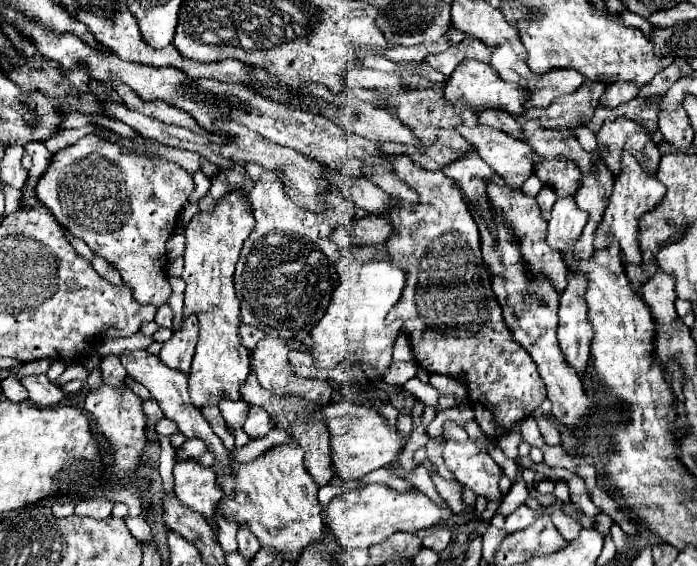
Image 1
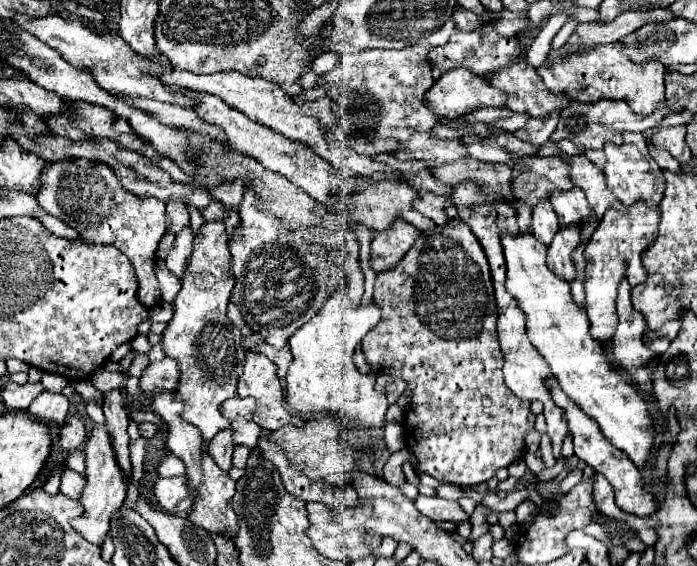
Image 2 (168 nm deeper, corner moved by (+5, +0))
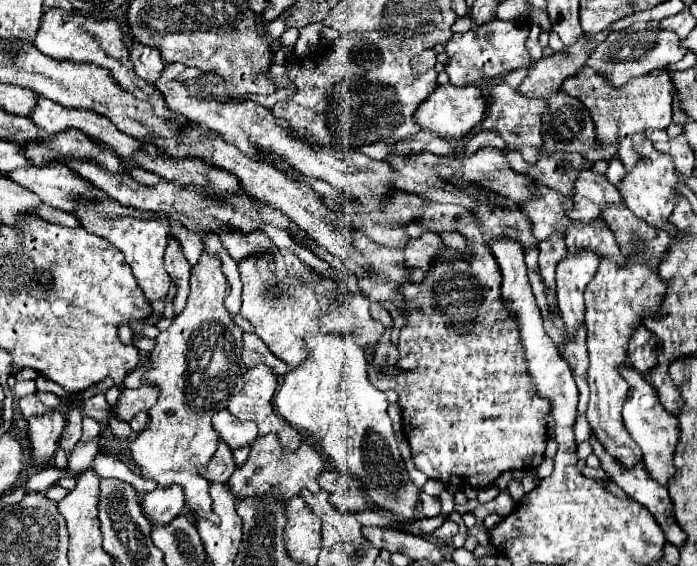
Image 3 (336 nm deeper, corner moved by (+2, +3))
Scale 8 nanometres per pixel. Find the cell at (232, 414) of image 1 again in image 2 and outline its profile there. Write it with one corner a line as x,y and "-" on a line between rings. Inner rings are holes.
231,428
227,430
221,430
211,442
209,442
209,456
213,456
215,464
229,472
233,466
231,466
231,454
233,454
233,432

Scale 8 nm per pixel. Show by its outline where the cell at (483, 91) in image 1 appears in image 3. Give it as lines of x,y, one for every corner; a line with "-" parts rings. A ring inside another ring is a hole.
446,83
446,85
436,85
436,89
420,103
414,117
416,117
416,123
422,125
422,129
430,129
442,137
458,141
484,119
486,107
488,107
488,99
482,95
480,87
476,85
456,87
452,83

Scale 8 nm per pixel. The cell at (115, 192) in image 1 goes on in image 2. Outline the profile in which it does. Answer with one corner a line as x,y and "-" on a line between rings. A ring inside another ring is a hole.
89,160
51,162
41,176
41,194
37,194
37,200
45,212
75,228
81,240
119,248
131,260
139,278
139,302
147,308
159,302
161,290
155,278
155,252
167,228
163,202
157,198
137,198
125,192
109,166

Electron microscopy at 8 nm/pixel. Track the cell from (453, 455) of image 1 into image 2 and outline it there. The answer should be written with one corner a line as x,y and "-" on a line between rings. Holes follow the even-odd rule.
455,208
447,210
451,216
451,222
445,226
435,226
429,232
423,232
415,246
405,254
405,260
401,260
399,266
395,266
393,270
381,272
377,274
377,282
375,282
375,304
381,308
381,320
379,324
363,338
363,354
367,358
369,364
369,374
377,376
377,374
389,374
389,376
397,376
401,380
407,382
407,386
411,388
411,402
405,408
405,418
401,422
403,426
403,436
405,436
405,444
409,448
409,452
415,456
417,462
417,472
421,474
429,474
433,478
437,478
439,482
447,482
447,484
455,484
455,486
477,486
481,482
487,482
489,478
495,476
495,472
499,468
507,468
509,464
517,462
519,458
523,458
525,452
525,436
529,432
529,428
533,428
535,424
535,416
529,410
529,402
519,400
505,384
503,380
503,352
499,348
499,340
497,340
497,308
495,308
495,296
493,296
493,282
491,282
491,272
489,272
489,264
485,258
485,252
479,244
479,240
473,236
471,228
459,218

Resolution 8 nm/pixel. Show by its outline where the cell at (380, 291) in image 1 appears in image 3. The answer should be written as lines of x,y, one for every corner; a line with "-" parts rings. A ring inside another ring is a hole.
308,333
304,335
304,349
308,351
304,363
300,363
292,373
288,373
276,393
276,409
278,413
294,427
304,429
308,437
320,445
322,453
328,457
330,467
342,469
348,475
354,475
362,481
364,489
382,487
384,493
368,493
368,501
382,509
394,511
404,521
414,521
414,507
418,503
418,489
410,483
406,467
402,463
398,441
392,429
392,421
386,413
388,399
382,391
378,391
368,381
368,361
364,359
362,349
354,343
354,335
340,333

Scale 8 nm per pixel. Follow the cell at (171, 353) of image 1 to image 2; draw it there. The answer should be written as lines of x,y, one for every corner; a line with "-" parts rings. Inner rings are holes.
163,358
159,362
149,364
143,370
143,376
139,380
143,398
153,404
153,396
159,390
173,392
177,388
177,376
179,376
179,368
177,368
177,360
173,360
173,358

